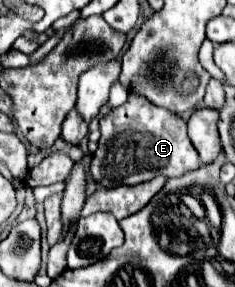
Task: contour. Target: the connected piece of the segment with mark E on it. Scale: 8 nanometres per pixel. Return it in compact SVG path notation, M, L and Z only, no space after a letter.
M131 94L123 106L113 108L99 120L99 124L99 148L93 152L89 166L89 174L99 188L133 186L155 176L181 176L201 166L199 154L187 136L185 120L141 96Z

